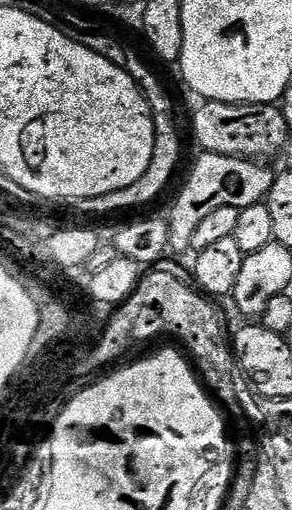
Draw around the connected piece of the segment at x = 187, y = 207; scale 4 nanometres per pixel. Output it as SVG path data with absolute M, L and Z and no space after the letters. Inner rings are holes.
M203 152L195 160L175 205L171 208L171 216L166 217L167 243L170 251L183 252L191 248L193 233L197 225L206 216L213 214L213 210L221 210L221 206L233 206L234 208L248 208L254 204L266 201L273 172L267 169L268 165L254 160L242 160L240 156L222 156L212 152Z

